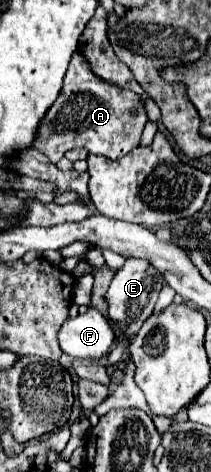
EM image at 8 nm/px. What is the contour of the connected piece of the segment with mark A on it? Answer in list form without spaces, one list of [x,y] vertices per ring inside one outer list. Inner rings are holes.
[[[74,52],[70,68],[64,78],[64,88],[52,108],[46,112],[34,148],[46,154],[54,164],[72,148],[86,148],[90,154],[106,156],[112,160],[122,158],[130,150],[138,148],[142,128],[146,124],[146,112],[140,104],[140,96],[102,82],[96,78],[80,52]],[[136,108],[136,114],[132,112]]]

